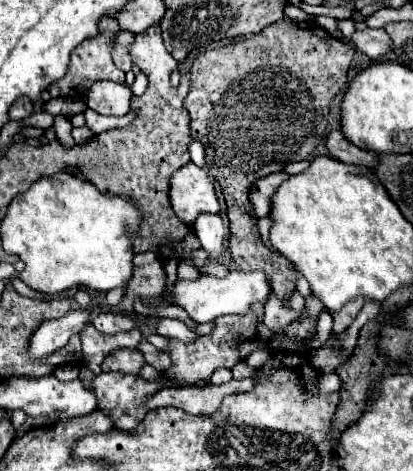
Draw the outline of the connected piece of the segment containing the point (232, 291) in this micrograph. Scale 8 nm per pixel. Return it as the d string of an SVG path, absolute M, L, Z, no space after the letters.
M231 270L225 278L205 274L197 280L181 280L175 284L175 290L167 296L167 300L185 308L195 322L203 324L225 314L247 314L255 304L265 304L271 292L273 292L271 282L263 270L255 270L255 272Z

